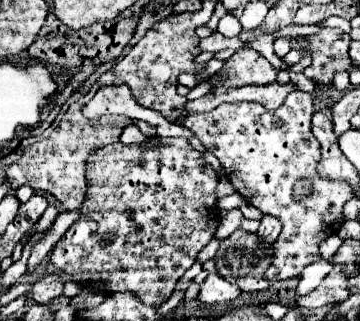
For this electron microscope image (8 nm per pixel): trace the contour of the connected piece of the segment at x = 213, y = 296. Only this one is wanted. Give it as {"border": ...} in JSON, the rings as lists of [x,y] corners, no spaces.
{"border":[[[210,273],[206,277],[206,281],[202,283],[200,287],[200,293],[198,293],[198,301],[200,303],[206,303],[206,305],[216,305],[216,303],[228,303],[228,301],[234,301],[242,291],[224,281],[218,273]]]}

